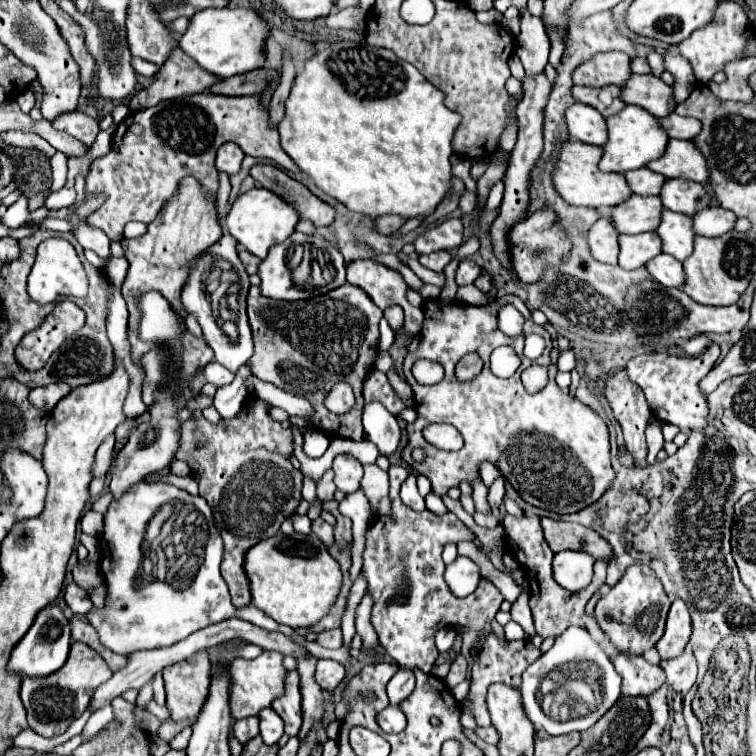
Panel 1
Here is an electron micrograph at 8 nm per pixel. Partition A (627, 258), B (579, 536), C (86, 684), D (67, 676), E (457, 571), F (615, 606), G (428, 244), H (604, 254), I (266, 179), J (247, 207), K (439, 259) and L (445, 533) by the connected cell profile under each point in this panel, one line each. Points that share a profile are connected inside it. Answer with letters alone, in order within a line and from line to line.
A
B
C D
E
F
G
H
I
J
K
L

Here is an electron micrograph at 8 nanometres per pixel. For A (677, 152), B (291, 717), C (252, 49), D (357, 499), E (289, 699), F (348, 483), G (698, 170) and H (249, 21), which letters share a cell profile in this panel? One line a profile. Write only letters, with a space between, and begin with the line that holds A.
A G
B E
C H
D
F

